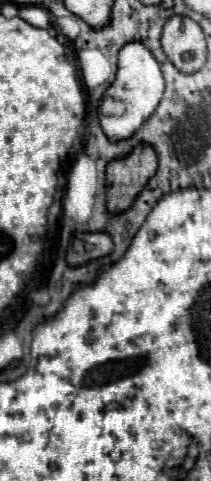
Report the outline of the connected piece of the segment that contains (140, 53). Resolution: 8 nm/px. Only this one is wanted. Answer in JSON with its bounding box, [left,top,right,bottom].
[100,42,164,140]

